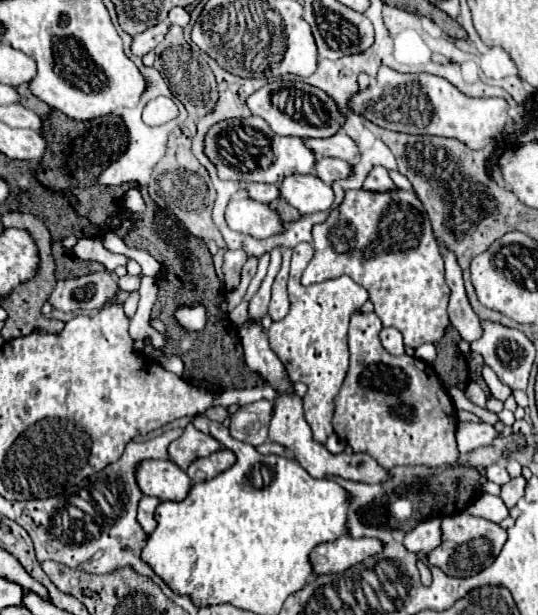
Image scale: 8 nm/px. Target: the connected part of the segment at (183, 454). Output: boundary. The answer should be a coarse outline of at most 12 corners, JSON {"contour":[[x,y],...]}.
{"contour":[[193,424],[173,444],[169,460],[181,470],[221,444]]}

